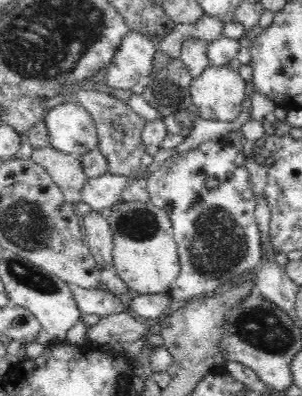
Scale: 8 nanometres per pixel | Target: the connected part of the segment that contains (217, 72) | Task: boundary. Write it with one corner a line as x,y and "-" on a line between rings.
210,65
198,79
194,78
190,87
192,101
200,112
200,118
234,121
242,113
246,84
238,70
226,65

